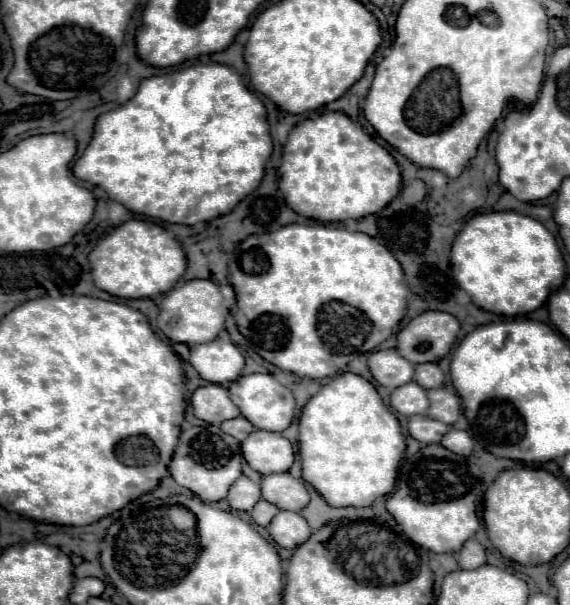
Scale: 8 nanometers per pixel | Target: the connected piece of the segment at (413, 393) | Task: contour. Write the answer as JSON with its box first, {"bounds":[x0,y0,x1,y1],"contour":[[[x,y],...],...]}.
{"bounds":[391,381,429,415],"contour":[[[409,381],[401,387],[397,387],[391,393],[391,407],[403,415],[425,415],[429,409],[429,399],[427,399],[427,391],[423,387],[419,387],[415,381]]]}

